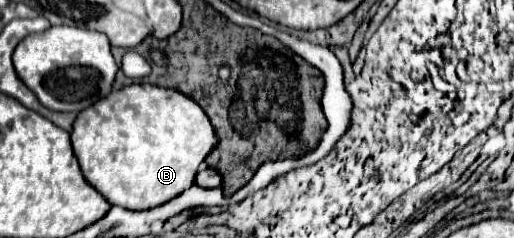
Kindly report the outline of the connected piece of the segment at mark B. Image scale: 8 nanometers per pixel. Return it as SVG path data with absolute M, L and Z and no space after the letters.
M129 84L121 90L113 90L111 96L97 100L91 108L77 114L71 130L71 146L81 164L83 176L89 184L107 198L109 204L127 210L155 208L195 182L195 174L205 156L215 148L217 136L203 108L189 96L153 86L153 84Z

